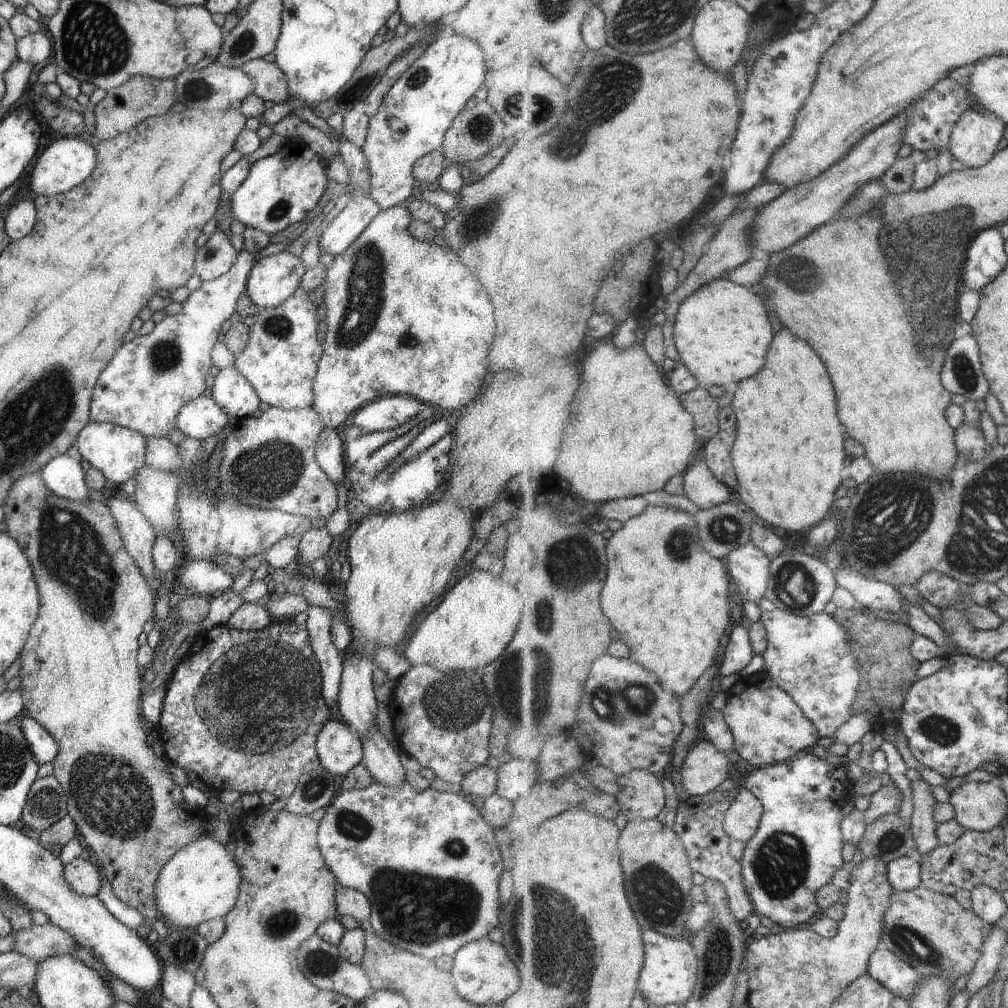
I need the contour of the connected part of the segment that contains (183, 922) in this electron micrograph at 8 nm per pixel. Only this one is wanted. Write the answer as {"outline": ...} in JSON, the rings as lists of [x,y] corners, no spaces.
{"outline":[[[203,834],[179,848],[161,868],[155,880],[157,911],[167,920],[169,929],[195,929],[203,922],[225,917],[239,894],[239,864],[224,845]]]}

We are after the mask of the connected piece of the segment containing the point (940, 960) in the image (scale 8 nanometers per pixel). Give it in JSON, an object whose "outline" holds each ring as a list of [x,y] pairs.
{"outline":[[[923,887],[911,891],[893,892],[889,911],[885,914],[884,935],[881,936],[881,947],[893,952],[898,958],[905,960],[922,976],[935,976],[943,974],[949,980],[957,982],[961,976],[972,974],[977,962],[981,959],[981,950],[993,926],[981,920],[973,911],[963,908],[954,896],[933,892]]]}

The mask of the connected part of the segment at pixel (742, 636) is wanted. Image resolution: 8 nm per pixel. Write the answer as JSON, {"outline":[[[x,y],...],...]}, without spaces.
{"outline":[[[737,620],[737,625],[731,632],[728,646],[723,651],[720,661],[720,674],[723,677],[738,674],[738,672],[745,670],[751,664],[755,654],[750,628],[744,628]]]}

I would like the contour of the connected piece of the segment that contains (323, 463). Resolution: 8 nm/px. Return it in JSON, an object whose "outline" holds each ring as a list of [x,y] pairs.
{"outline":[[[324,427],[315,442],[313,456],[317,465],[335,485],[344,479],[344,443],[335,429]]]}

